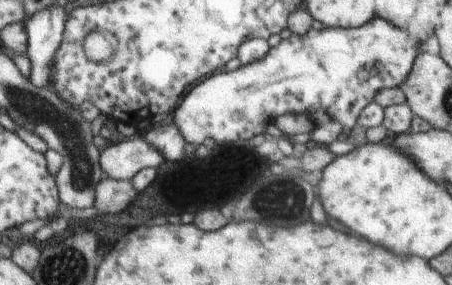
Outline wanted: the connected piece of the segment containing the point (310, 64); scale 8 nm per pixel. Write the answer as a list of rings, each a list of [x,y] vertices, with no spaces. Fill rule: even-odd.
[[[375,18],[361,28],[311,28],[304,35],[292,34],[289,38],[281,39],[261,60],[230,72],[217,72],[215,76],[203,80],[183,99],[181,106],[175,110],[175,116],[172,116],[172,122],[177,124],[181,139],[195,145],[207,139],[214,141],[214,144],[251,141],[264,132],[264,121],[272,122],[279,115],[287,114],[307,114],[315,128],[337,121],[351,129],[379,92],[405,84],[422,44],[418,37],[415,36],[411,42],[407,34],[389,22]]]

